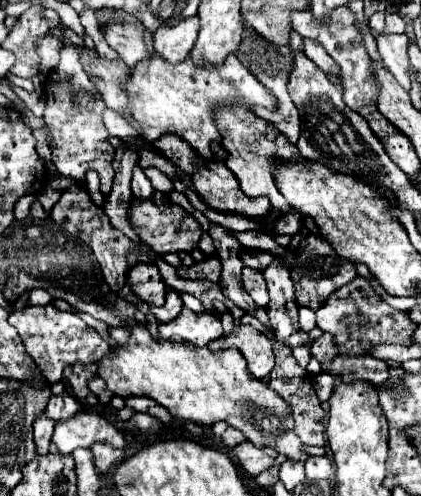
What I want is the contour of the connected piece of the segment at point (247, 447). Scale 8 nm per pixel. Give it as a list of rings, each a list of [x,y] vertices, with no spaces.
[[[243,441],[239,445],[235,445],[235,455],[237,455],[237,461],[239,465],[243,467],[245,473],[249,475],[259,475],[261,471],[269,469],[273,465],[273,459],[275,459],[275,449],[271,447],[255,447],[251,441]]]

